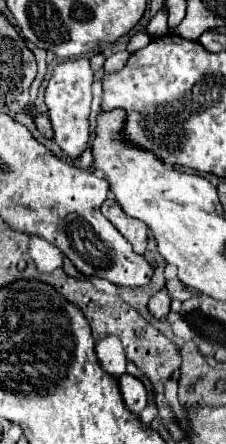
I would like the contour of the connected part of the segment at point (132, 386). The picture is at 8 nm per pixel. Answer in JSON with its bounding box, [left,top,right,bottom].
[119,373,147,413]

